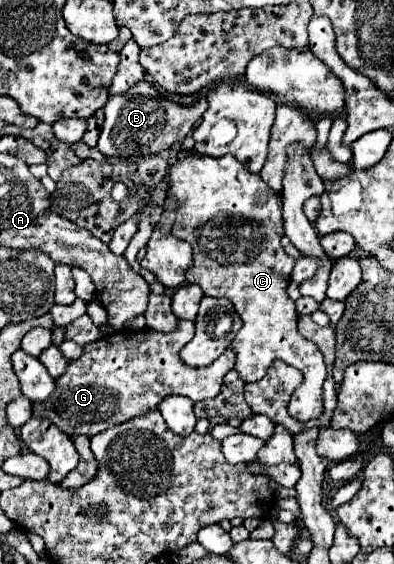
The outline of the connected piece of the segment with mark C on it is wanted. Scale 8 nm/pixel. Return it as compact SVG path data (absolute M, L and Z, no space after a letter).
M187 156L179 158L169 166L167 188L165 194L175 198L179 204L177 220L171 228L173 236L189 242L193 246L195 264L187 272L189 284L199 284L205 296L225 296L235 304L243 320L243 328L237 332L231 350L235 352L235 370L243 378L243 382L257 382L265 376L269 362L283 360L295 368L299 368L305 376L305 382L295 390L289 402L289 414L297 420L311 420L321 414L321 384L327 378L325 362L317 346L305 340L297 332L297 310L295 302L287 296L289 274L295 266L295 258L287 256L281 246L283 238L283 218L281 218L281 194L273 192L259 174L251 174L235 156Z

